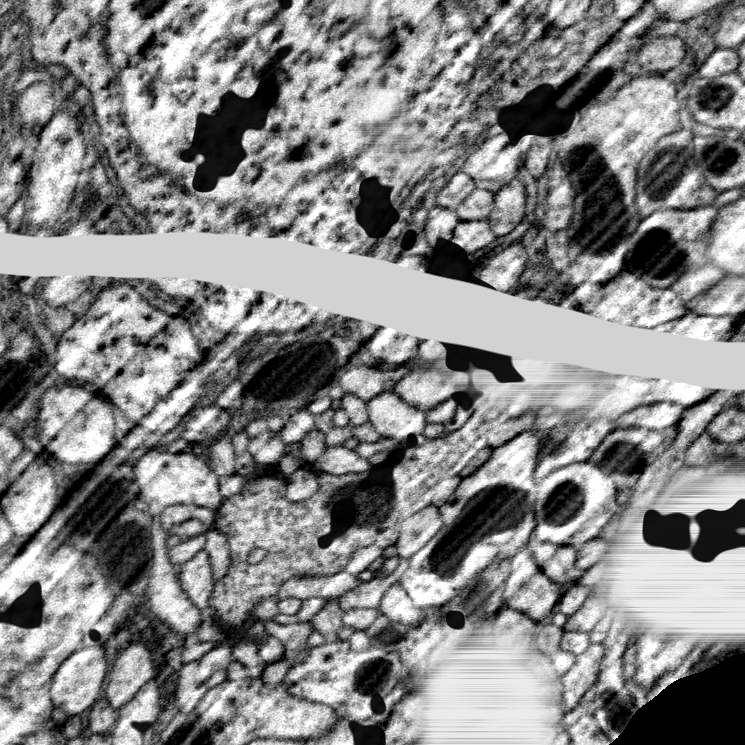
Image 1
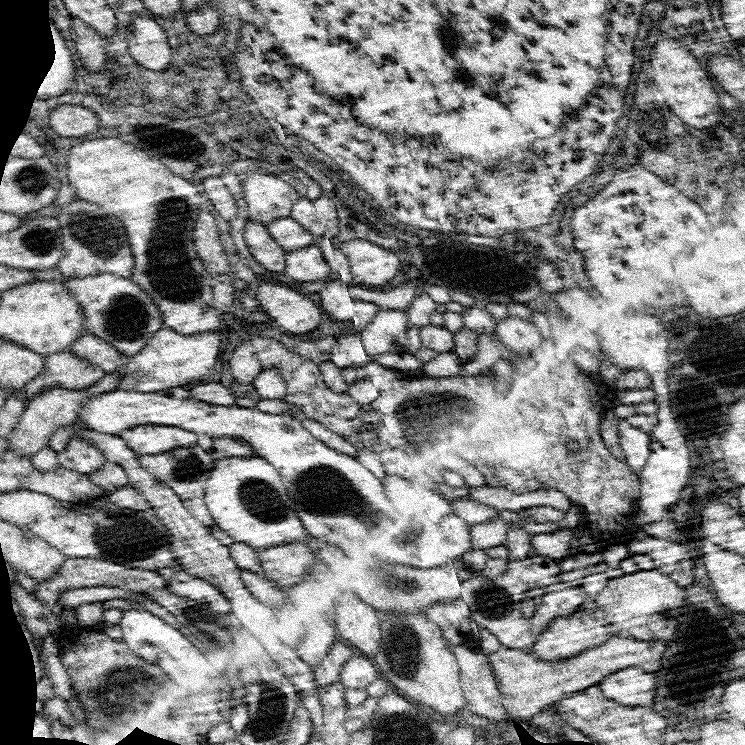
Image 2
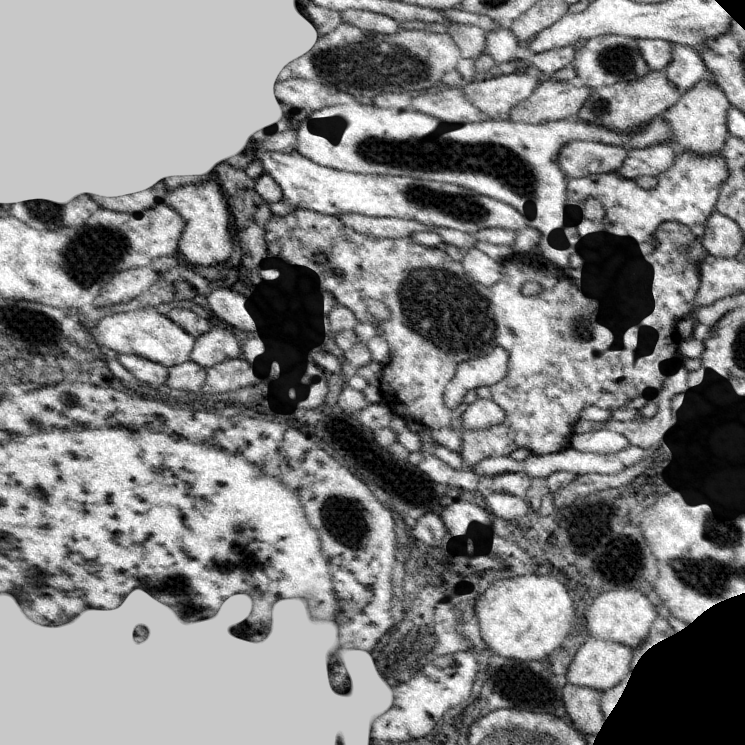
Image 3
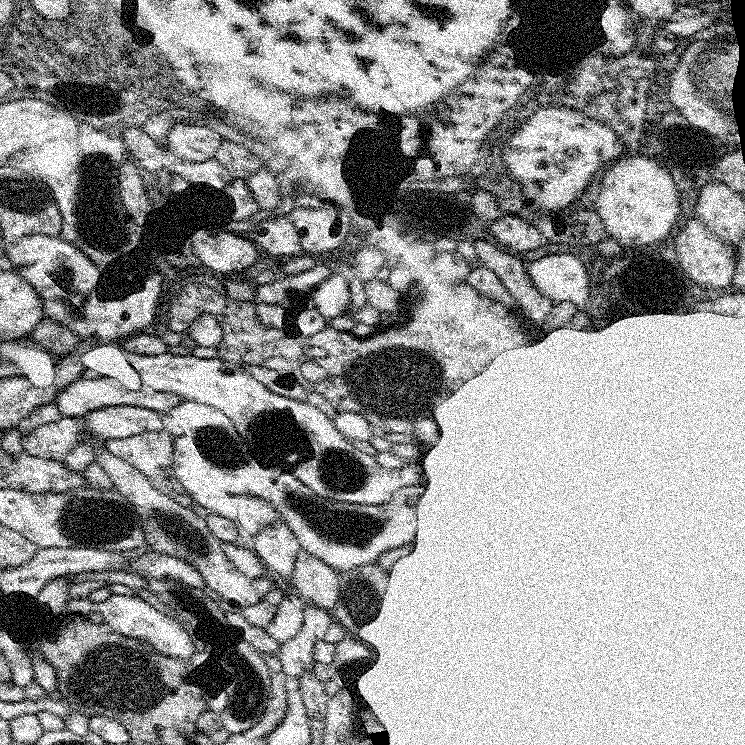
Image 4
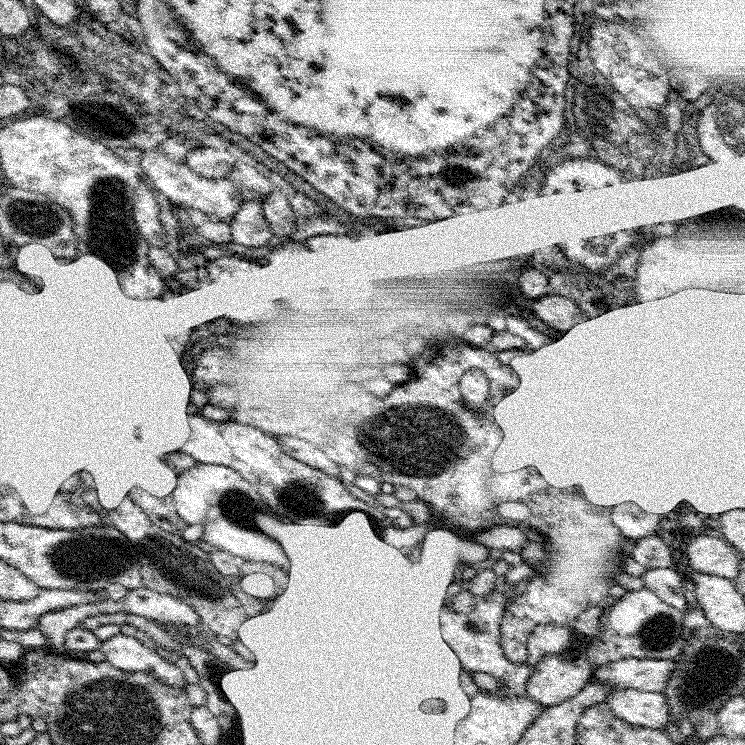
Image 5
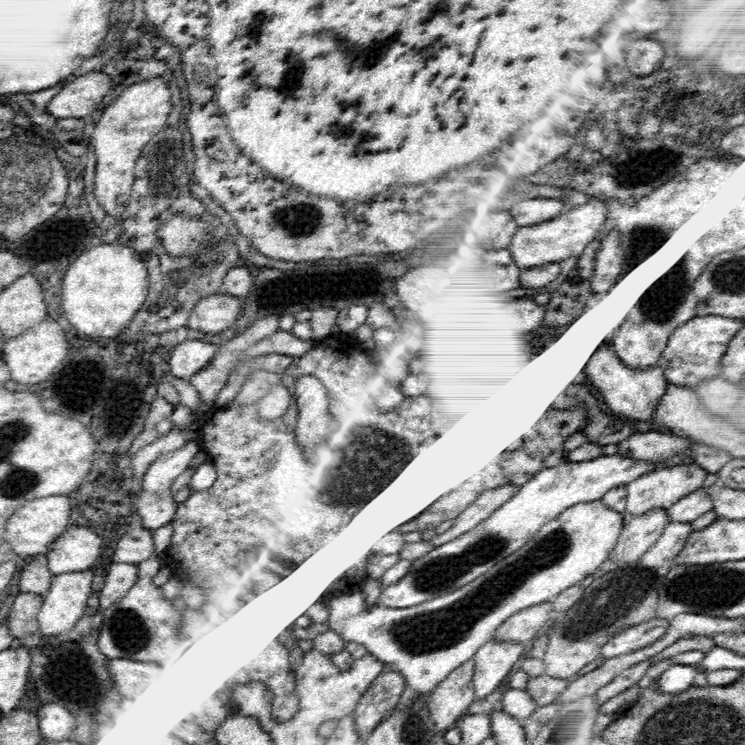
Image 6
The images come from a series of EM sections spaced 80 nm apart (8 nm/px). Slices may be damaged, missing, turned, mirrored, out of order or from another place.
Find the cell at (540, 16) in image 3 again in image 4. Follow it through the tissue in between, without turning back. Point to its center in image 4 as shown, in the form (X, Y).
(295, 656)

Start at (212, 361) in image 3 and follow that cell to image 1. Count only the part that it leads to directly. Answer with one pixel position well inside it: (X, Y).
(468, 237)

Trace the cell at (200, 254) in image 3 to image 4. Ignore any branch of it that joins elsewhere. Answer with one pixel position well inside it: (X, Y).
(112, 312)

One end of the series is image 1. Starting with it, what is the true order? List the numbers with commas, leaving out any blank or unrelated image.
1, 2, 4, 5, 6, 3

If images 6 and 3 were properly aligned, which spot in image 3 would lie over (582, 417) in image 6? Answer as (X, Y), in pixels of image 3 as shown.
(253, 221)

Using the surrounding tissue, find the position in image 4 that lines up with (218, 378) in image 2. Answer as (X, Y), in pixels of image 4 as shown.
(157, 330)

